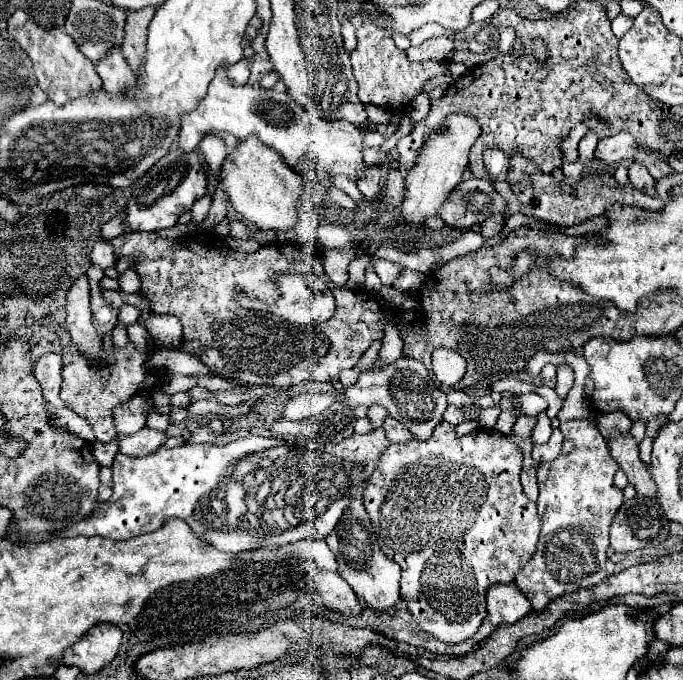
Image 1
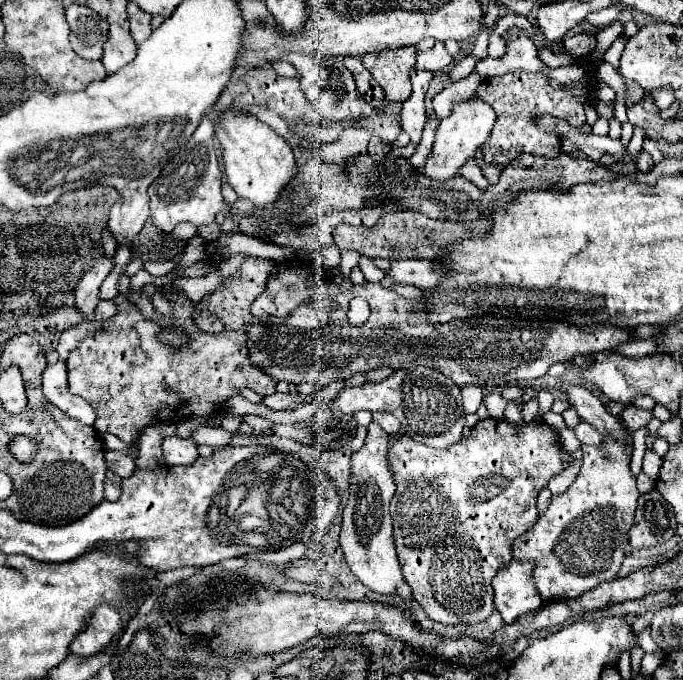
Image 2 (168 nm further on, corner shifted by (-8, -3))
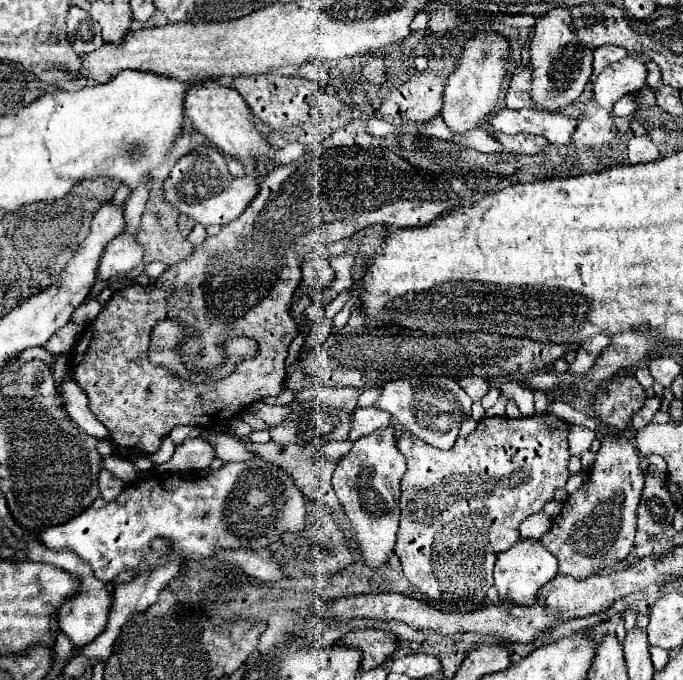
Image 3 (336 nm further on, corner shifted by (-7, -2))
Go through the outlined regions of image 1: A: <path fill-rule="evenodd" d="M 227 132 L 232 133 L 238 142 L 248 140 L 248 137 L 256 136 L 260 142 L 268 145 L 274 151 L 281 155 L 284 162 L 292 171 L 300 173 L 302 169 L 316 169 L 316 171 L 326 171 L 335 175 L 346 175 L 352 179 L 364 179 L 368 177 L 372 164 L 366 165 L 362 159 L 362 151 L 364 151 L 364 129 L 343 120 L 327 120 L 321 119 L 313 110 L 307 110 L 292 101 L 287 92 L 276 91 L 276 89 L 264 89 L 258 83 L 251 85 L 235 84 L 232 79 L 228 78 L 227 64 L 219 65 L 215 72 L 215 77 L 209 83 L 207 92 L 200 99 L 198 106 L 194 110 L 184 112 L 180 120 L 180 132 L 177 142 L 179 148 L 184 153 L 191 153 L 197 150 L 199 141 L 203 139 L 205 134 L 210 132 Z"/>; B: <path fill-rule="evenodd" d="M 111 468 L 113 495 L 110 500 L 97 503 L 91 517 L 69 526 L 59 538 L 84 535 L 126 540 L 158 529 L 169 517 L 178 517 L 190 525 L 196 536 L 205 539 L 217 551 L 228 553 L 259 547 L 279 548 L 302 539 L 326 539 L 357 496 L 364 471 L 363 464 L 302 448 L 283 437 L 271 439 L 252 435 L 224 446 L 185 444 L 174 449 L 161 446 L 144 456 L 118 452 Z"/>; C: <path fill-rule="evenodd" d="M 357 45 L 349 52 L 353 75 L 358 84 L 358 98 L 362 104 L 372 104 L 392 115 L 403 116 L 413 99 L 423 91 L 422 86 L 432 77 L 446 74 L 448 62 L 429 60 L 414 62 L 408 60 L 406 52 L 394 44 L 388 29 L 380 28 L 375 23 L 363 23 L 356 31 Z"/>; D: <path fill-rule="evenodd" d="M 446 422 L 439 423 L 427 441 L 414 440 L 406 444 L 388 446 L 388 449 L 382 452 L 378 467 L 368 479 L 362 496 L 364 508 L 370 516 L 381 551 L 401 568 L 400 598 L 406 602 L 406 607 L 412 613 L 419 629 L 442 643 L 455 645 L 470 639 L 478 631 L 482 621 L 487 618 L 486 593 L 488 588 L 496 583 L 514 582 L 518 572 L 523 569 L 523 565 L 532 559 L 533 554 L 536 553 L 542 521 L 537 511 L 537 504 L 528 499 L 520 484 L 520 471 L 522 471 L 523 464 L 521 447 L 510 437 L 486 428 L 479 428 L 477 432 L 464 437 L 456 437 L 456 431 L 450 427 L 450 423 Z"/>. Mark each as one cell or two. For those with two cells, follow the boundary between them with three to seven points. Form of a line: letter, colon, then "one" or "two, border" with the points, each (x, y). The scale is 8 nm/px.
A: one
B: one
C: one
D: one

